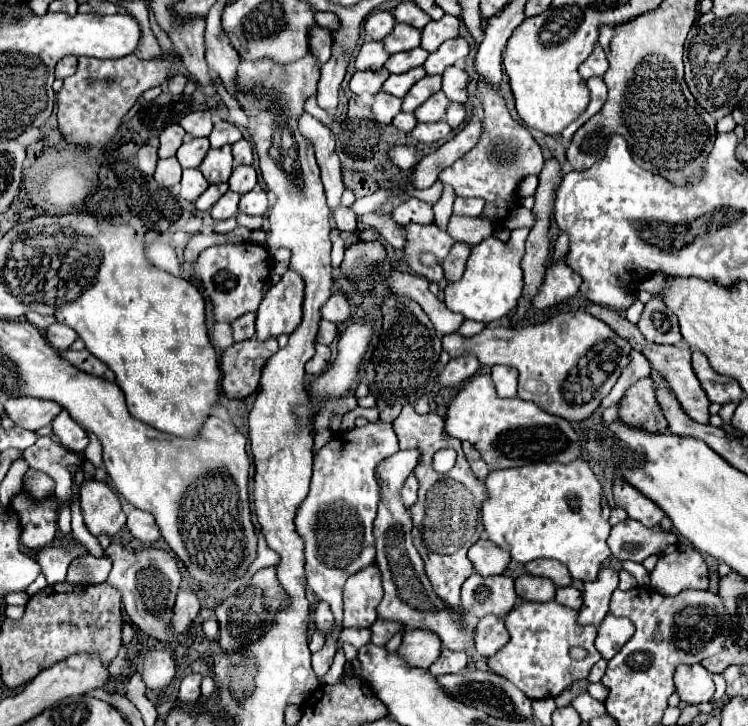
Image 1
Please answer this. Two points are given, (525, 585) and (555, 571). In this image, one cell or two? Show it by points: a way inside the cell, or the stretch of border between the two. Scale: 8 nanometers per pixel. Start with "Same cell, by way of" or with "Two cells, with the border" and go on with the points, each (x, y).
Two cells, with the border (523, 571), (525, 573), (531, 574), (532, 576), (543, 576), (544, 578), (549, 578), (557, 587)

